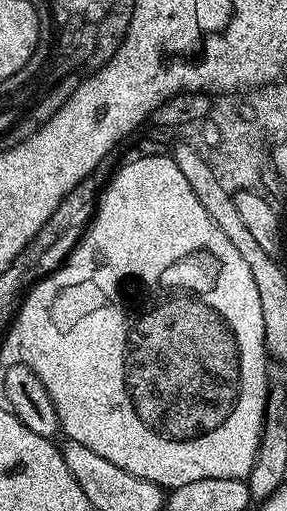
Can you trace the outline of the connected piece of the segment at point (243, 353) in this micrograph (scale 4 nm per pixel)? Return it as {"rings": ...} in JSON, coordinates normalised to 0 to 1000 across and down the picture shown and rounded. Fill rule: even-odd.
{"rings":[[[596,307],[523,309],[463,319],[429,319],[390,342],[387,354],[359,366],[355,378],[345,382],[341,401],[314,440],[293,452],[289,464],[226,503],[240,505],[226,509],[223,523],[213,528],[188,530],[171,544],[146,546],[150,542],[143,542],[94,569],[91,581],[80,585],[63,609],[63,636],[77,646],[80,706],[132,736],[132,744],[146,744],[146,751],[160,751],[160,767],[174,767],[174,783],[188,783],[188,798],[209,816],[213,843],[226,851],[237,847],[233,855],[247,863],[300,869],[300,877],[314,877],[314,885],[331,885],[334,890],[362,894],[366,900],[383,900],[383,908],[411,908],[411,916],[429,916],[436,924],[453,924],[453,932],[523,939],[564,955],[610,955],[634,947],[662,947],[672,939],[732,939],[735,935],[861,937],[878,912],[892,904],[892,886],[906,875],[906,845],[920,840],[923,795],[934,789],[941,757],[941,738],[934,740],[941,703],[920,677],[913,593],[899,589],[899,564],[885,558],[885,540],[871,532],[868,521],[857,519],[857,509],[843,509],[829,485],[815,485],[815,477],[801,477],[801,470],[787,470],[787,462],[760,446],[760,438],[746,438],[746,431],[718,415],[718,407],[704,407],[704,399],[690,399],[690,384],[676,384],[676,368],[662,368],[648,344],[634,344],[634,337],[620,337],[620,321],[606,321]]]}

